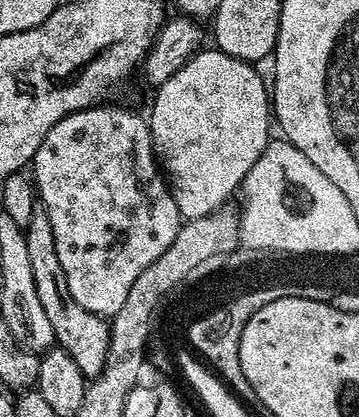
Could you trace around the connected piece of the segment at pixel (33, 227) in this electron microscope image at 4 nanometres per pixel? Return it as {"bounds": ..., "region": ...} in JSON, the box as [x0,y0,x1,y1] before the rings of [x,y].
{"bounds":[24,205,110,380],"region":[[[38,205],[24,226],[26,250],[30,257],[30,265],[34,272],[34,286],[38,289],[38,297],[42,310],[54,329],[55,346],[70,353],[74,365],[82,369],[85,380],[95,379],[106,361],[106,353],[110,347],[110,323],[105,316],[90,313],[90,309],[82,309],[74,297],[70,297],[70,289],[66,285],[66,273],[62,273],[62,265],[58,261],[58,248],[54,245],[54,229],[49,208]]]}

